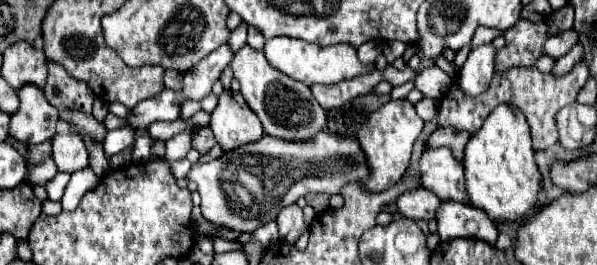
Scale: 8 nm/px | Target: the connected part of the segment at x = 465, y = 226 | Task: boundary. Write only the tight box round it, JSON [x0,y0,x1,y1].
[436,201,496,245]

